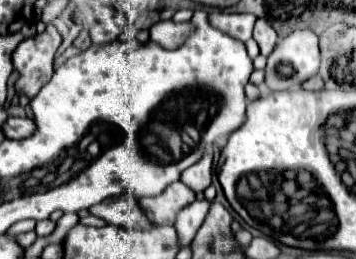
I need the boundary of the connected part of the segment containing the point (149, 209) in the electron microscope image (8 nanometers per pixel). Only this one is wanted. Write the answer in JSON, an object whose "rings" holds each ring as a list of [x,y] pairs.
{"rings":[[[181,181],[171,183],[159,197],[143,197],[139,205],[149,219],[161,219],[159,223],[173,225],[179,209],[195,201],[195,193]]]}

